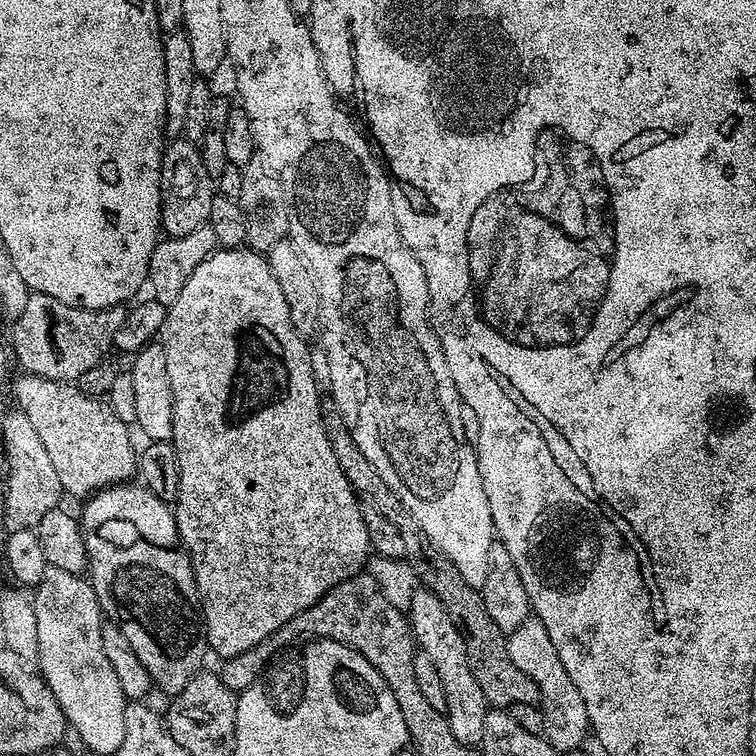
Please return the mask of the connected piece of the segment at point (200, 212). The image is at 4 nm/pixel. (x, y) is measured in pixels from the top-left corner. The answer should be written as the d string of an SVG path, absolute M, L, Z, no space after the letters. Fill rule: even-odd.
M176 138L165 147L164 157L160 163L160 226L165 237L191 234L198 226L208 223L210 218L210 202L218 194L217 185L210 174L206 174L206 166L202 166L200 149L187 138Z

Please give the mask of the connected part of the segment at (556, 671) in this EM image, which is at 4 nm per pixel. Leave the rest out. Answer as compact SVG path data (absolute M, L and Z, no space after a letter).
M529 618L518 626L518 630L507 633L508 649L514 666L526 674L526 678L534 681L540 695L539 706L544 719L543 737L557 753L572 752L584 739L589 739L588 715L586 702L582 702L582 694L578 694L578 686L566 674L566 666L562 666L562 658L558 658L558 650L554 650L554 642L550 642L550 634L546 634L546 626L535 618Z

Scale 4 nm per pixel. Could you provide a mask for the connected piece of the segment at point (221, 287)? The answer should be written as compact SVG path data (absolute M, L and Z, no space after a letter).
M247 246L242 248L220 248L213 256L206 258L206 262L202 262L202 266L198 266L198 270L194 270L194 274L190 274L189 280L186 281L186 286L182 286L182 294L178 294L178 298L174 303L167 305L167 309L168 313L164 319L164 327L160 329L159 339L166 350L166 370L170 373L170 390L174 398L174 430L172 431L170 443L176 447L176 453L178 454L178 494L174 501L176 528L180 531L181 545L186 549L188 556L192 560L196 590L200 593L202 623L207 647L211 651L213 648L220 655L220 658L227 658L242 654L251 648L256 648L258 642L270 638L274 634L274 630L278 630L283 624L290 622L290 618L294 618L300 612L304 612L309 608L311 604L318 602L318 598L322 598L322 594L326 594L334 586L338 586L338 582L342 582L351 576L361 575L362 569L367 565L370 555L366 522L364 521L364 508L356 495L356 491L350 486L346 474L342 474L342 466L338 466L338 458L334 458L334 450L328 441L328 432L324 429L324 416L322 411L320 412L320 392L316 389L316 372L312 369L312 356L308 353L307 346L304 345L307 344L305 337L297 334L290 322L290 306L286 306L286 298L282 295L282 286L278 286L278 278L274 278L267 259L261 253L254 252Z

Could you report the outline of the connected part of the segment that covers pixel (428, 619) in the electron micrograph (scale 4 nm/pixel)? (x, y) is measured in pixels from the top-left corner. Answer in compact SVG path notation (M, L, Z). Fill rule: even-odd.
M423 586L417 587L406 615L408 625L412 627L417 649L430 654L434 667L438 669L438 678L442 678L442 691L446 693L444 715L448 717L448 725L454 733L454 738L458 738L458 742L463 744L479 746L490 706L482 694L482 686L478 686L470 670L470 662L466 658L466 642L462 642L462 634L458 634L458 626L450 622L450 614L446 614L446 606L442 606L436 595Z

